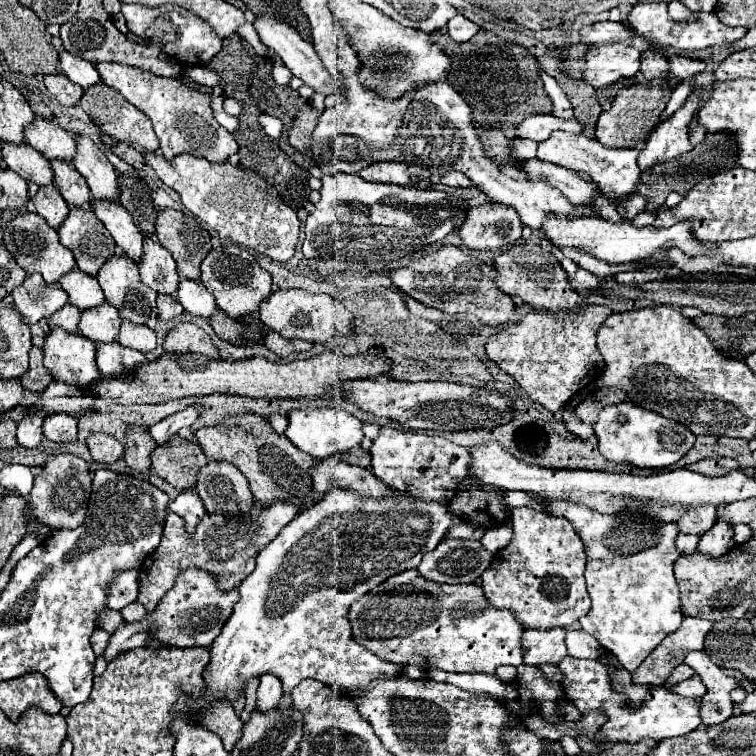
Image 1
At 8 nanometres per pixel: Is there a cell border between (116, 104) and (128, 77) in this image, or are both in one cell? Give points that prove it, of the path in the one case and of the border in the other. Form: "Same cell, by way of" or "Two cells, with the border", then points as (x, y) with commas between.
Two cells, with the border (103, 83), (118, 90), (135, 108), (141, 110), (151, 120), (155, 134), (159, 139), (160, 151)

